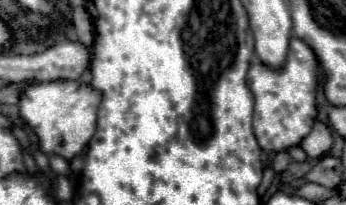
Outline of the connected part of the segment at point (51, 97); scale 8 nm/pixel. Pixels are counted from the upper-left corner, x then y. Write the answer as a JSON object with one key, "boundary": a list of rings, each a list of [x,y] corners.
{"boundary":[[[58,79],[50,83],[38,83],[26,87],[24,95],[20,97],[20,115],[28,127],[38,137],[38,147],[46,155],[60,155],[64,159],[76,157],[92,139],[96,129],[96,109],[100,103],[100,93],[88,85],[78,81]]]}

